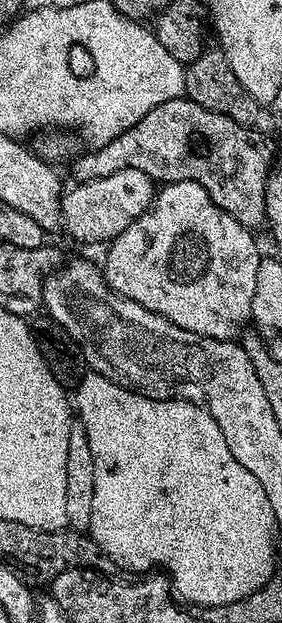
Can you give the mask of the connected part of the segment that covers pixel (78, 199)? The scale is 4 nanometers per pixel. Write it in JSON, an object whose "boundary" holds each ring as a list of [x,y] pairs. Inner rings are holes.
{"boundary":[[[119,170],[107,178],[92,180],[90,184],[78,183],[61,198],[63,228],[85,244],[97,244],[100,240],[112,242],[131,222],[149,211],[156,197],[157,188],[149,175],[141,170]]]}

